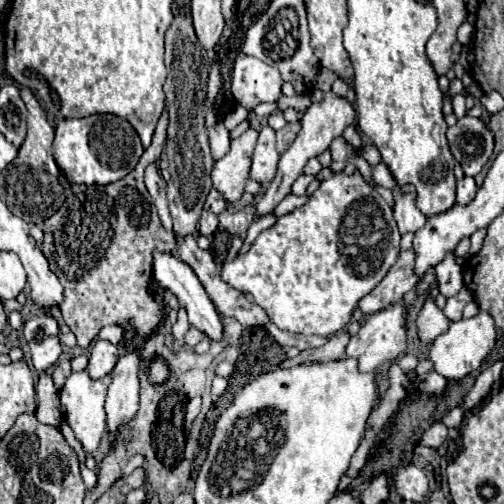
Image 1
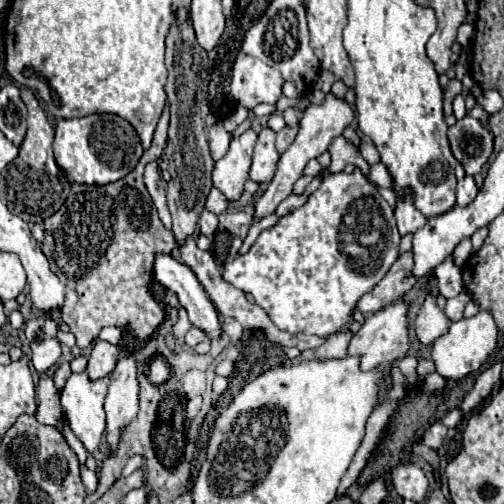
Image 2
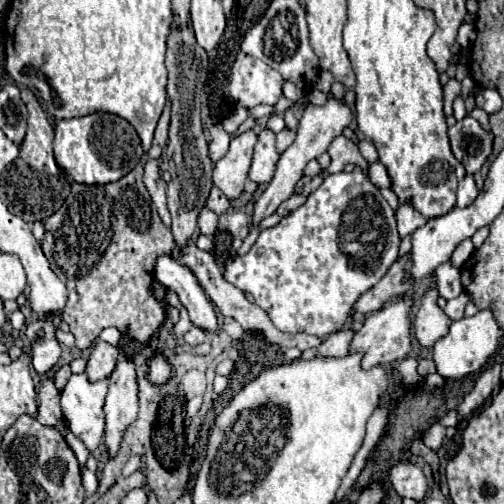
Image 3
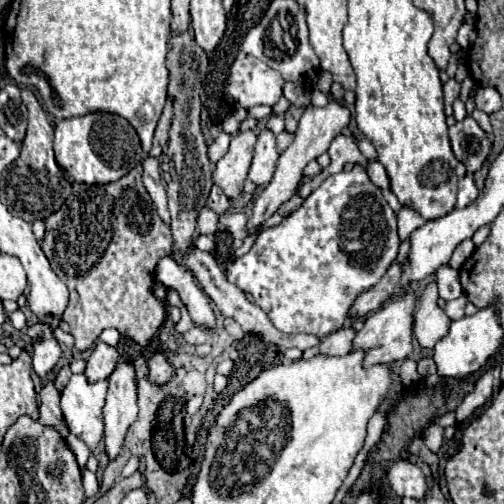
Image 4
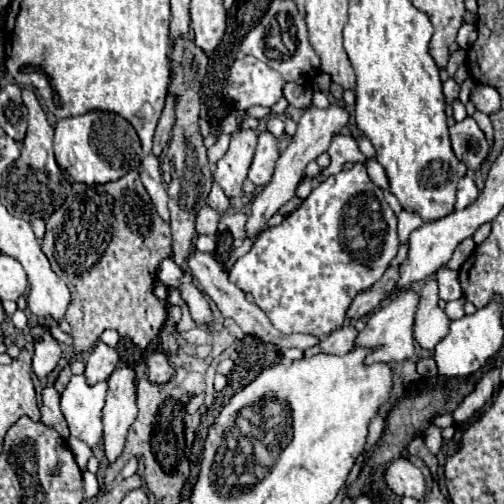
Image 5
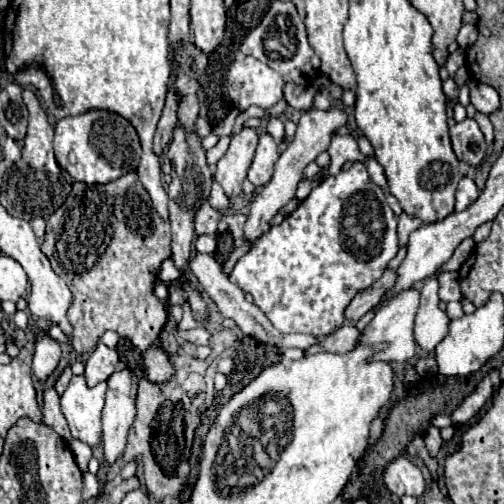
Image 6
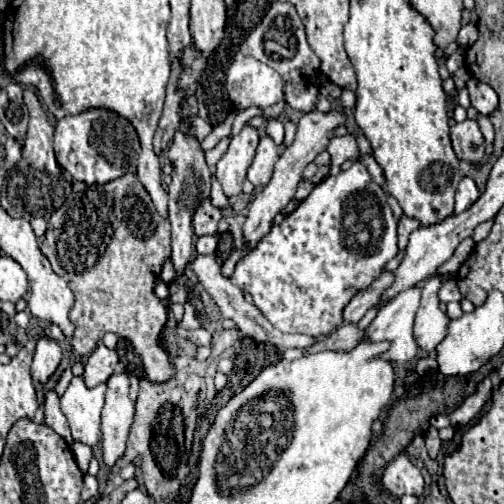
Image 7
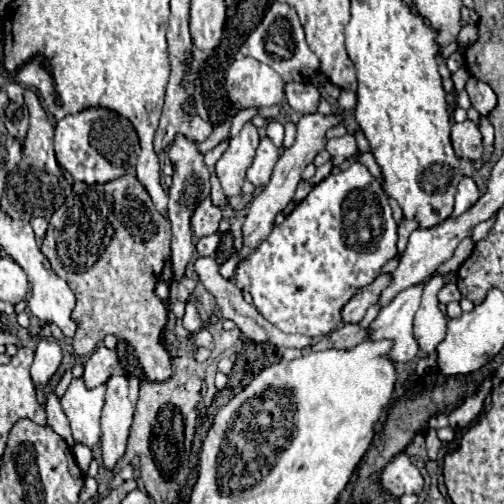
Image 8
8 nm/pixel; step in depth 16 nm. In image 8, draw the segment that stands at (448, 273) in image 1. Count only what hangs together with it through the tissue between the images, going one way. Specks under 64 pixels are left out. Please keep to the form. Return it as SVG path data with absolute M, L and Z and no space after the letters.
M446 284L446 286L438 292L438 300L444 302L444 304L448 304L448 302L452 302L452 300L460 300L460 298L462 298L462 296L460 296L460 290L458 290L456 284Z

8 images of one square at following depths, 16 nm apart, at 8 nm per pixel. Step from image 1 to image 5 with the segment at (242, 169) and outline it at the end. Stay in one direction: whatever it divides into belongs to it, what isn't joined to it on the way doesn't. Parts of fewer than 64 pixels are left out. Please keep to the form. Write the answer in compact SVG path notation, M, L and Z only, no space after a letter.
M242 130L232 136L228 152L218 160L214 180L222 186L228 198L242 194L242 182L246 180L248 168L254 158L258 134L254 130Z

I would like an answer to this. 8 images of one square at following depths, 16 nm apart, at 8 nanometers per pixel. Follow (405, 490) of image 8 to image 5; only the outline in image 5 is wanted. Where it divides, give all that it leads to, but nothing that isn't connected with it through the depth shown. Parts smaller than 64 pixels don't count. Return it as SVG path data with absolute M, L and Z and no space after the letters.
M408 458L394 460L386 468L384 480L386 480L388 488L398 496L410 494L410 496L420 500L424 496L424 490L426 490L426 482L424 482L420 468L416 468Z

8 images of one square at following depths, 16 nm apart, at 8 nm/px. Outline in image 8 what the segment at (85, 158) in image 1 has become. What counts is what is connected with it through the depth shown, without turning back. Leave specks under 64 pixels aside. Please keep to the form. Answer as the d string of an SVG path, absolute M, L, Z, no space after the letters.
M86 108L70 114L56 124L54 150L58 164L72 174L74 180L86 184L104 184L114 178L134 174L136 158L140 152L138 136L128 118L108 108Z

